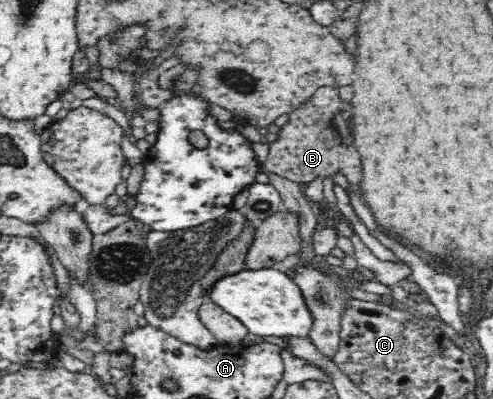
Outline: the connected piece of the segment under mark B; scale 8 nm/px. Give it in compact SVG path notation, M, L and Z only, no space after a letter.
M331 86L317 89L301 107L287 114L287 122L277 131L277 139L269 143L263 167L302 186L315 179L333 178L341 173L350 184L361 179L359 153L351 135L351 103L339 97L339 90Z

